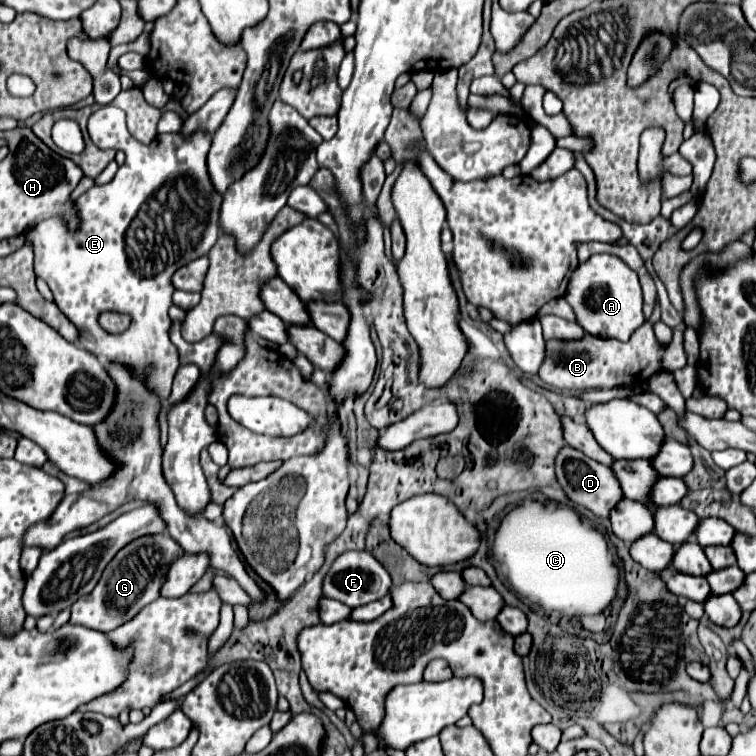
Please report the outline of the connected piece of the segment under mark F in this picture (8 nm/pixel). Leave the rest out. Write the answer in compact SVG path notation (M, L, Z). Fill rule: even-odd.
M368 551L342 553L336 559L336 563L332 565L332 569L326 575L326 579L324 579L324 597L342 601L344 605L348 605L352 609L382 599L384 595L390 593L390 589L392 589L390 575L386 573L386 569Z

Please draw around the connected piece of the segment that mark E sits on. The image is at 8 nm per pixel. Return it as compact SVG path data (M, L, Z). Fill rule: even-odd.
M106 105L90 115L88 135L100 149L122 149L126 153L126 163L110 183L96 185L76 199L82 217L82 227L76 233L68 233L66 225L58 217L52 217L38 223L26 235L26 241L34 247L34 271L52 289L60 311L76 323L80 331L78 345L94 353L104 365L120 363L130 369L130 373L160 397L162 405L166 405L174 373L180 367L178 349L168 337L172 325L168 309L174 293L170 277L182 265L208 255L218 241L222 195L214 193L214 185L210 185L210 175L206 173L206 153L210 151L212 133L206 133L204 129L196 129L190 135L162 133L156 135L150 145L144 145L128 133L124 113L116 113L114 105ZM103 311L128 313L132 323L124 333L106 333L98 325L98 313Z

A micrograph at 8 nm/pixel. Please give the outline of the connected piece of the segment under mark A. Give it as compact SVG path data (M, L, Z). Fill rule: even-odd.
M592 255L588 261L580 263L570 277L564 297L572 305L578 323L594 337L628 341L634 329L646 321L642 315L642 289L638 275L616 255Z

